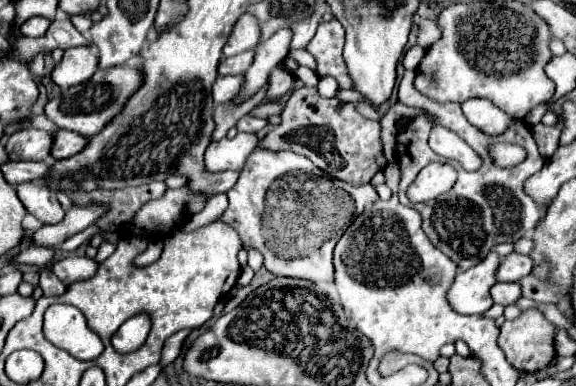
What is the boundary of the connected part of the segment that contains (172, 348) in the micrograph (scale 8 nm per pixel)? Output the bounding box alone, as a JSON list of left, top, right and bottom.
[160,331,190,365]

